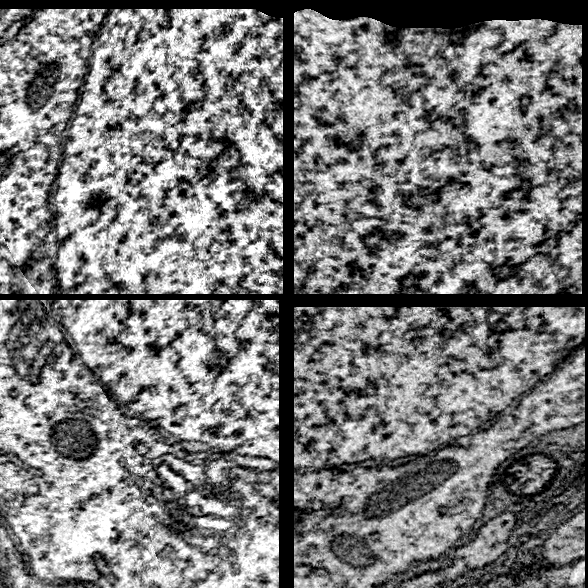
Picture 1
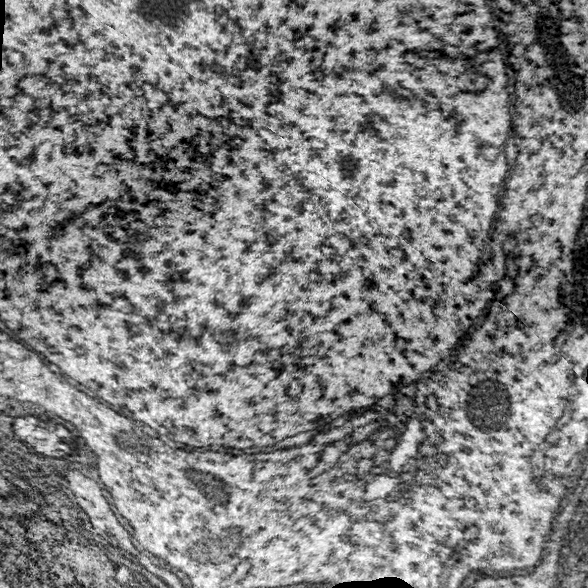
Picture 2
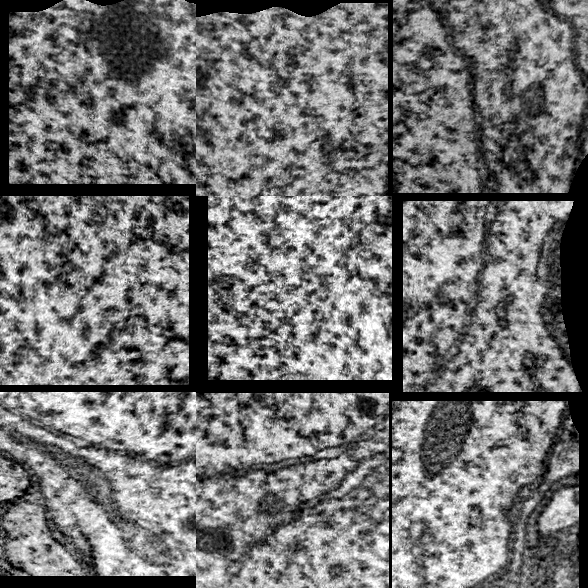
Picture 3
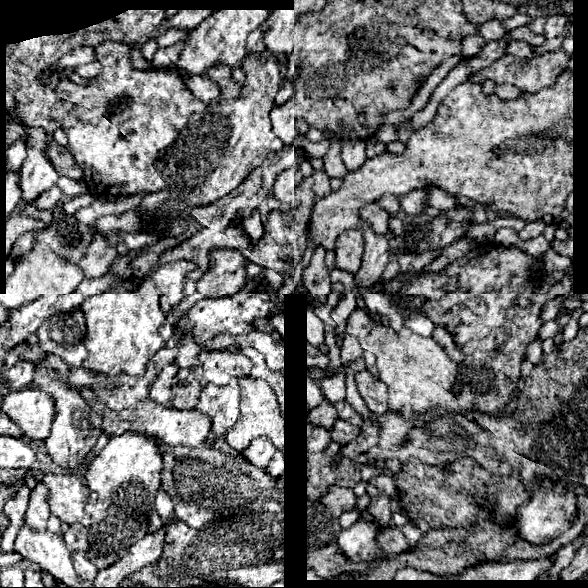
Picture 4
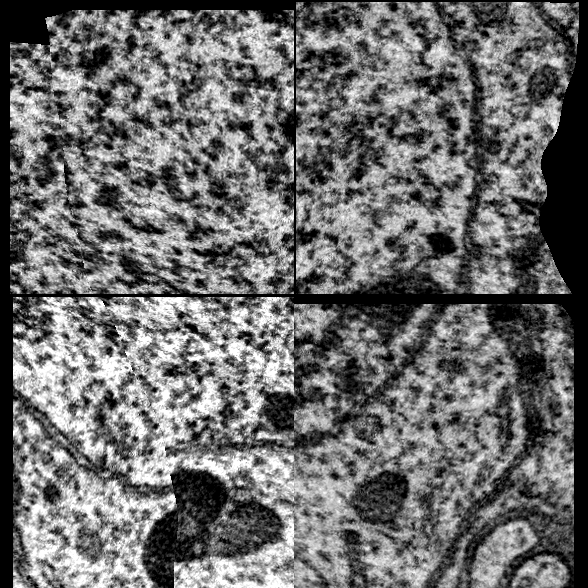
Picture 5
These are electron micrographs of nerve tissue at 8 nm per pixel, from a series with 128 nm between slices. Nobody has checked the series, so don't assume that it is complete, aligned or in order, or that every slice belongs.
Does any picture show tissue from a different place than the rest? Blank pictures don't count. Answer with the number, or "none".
4

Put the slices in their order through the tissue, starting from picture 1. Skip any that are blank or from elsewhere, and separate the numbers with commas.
1, 2, 3, 5

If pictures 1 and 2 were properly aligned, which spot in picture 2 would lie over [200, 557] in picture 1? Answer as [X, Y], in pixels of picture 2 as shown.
[378, 515]

